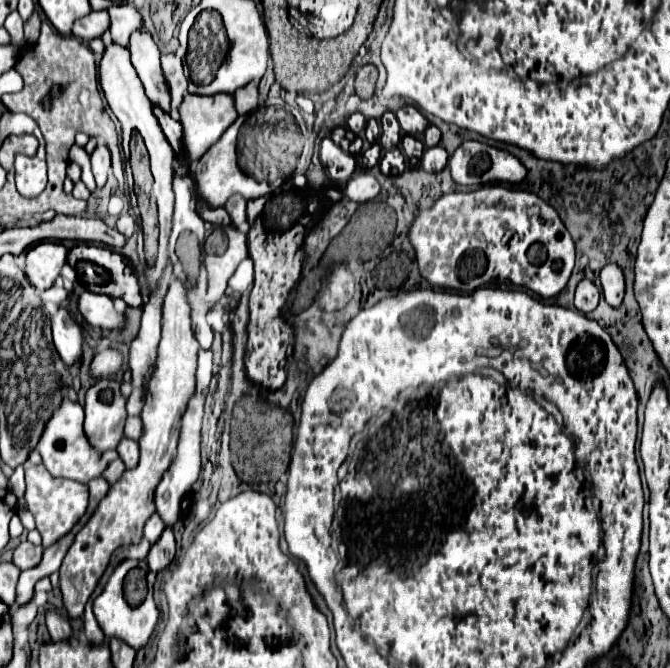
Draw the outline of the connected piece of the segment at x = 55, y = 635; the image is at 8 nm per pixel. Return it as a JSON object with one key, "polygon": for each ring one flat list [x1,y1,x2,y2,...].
{"polygon":[[59,611,47,613,47,629,53,641,67,641,71,637,71,625,67,617,63,617]]}

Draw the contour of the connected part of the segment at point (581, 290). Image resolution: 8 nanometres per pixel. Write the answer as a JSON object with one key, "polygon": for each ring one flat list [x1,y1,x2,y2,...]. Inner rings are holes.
{"polygon":[[589,279,579,281,575,291,575,307,581,313,591,313,597,307,597,303,599,303,599,289,595,287,595,283]]}

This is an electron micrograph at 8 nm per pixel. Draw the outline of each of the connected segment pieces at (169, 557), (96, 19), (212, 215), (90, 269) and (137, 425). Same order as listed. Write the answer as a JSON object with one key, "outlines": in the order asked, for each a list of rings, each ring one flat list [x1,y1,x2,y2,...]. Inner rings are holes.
{"outlines":[[[167,527,161,539,149,551,149,557,147,557,149,571,161,573,173,559,175,559,175,537,173,537,173,531]],[[93,11,93,13,89,13,83,19,79,19,73,25,73,35,77,39,91,41,91,39,97,39,97,37,107,35,107,27,109,25,111,25,111,21,109,21,107,11]],[[219,207,219,209,205,209,201,213,201,217,205,221,213,223,213,225,229,225,231,223,231,219,229,219,229,215,227,215,227,211,223,207]],[[83,243,83,245,77,245,71,249,67,263,77,271,77,279,81,281,81,285,85,289,89,289,93,293,103,293,109,297,121,297,129,307,143,305,137,273,135,273,133,263,127,257,123,257,111,249,105,249,105,247,95,247,95,245]],[[127,417,127,425,125,425,125,437,131,439,139,439,139,435,143,435,143,427,141,427,141,419,139,417]]]}

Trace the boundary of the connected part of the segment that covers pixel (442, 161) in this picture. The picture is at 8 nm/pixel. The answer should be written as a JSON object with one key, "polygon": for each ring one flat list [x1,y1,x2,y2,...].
{"polygon":[[437,145,437,147,425,149,421,163,423,163,425,171,439,173,439,171,443,171,447,167,447,161,449,161,449,153,441,145]]}

